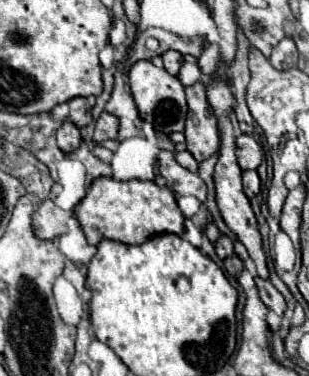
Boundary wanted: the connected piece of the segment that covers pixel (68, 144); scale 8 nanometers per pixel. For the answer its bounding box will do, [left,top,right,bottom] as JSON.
[57,121,81,153]

